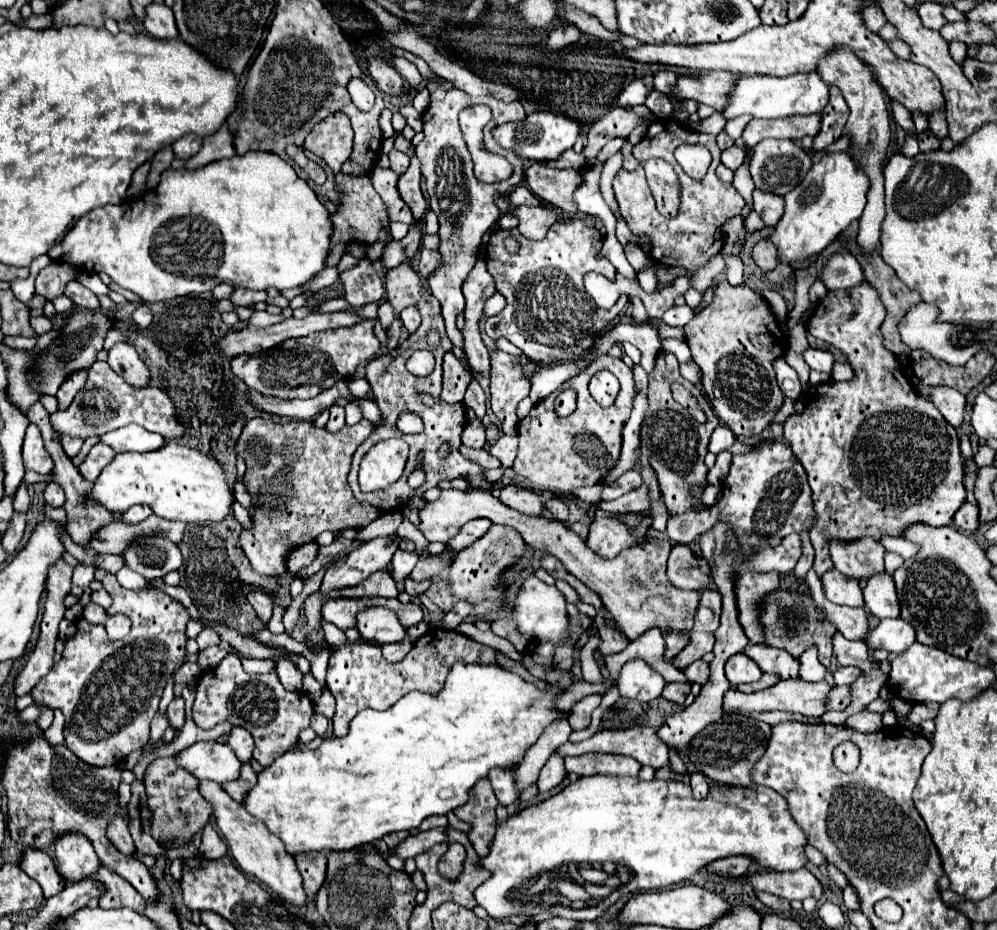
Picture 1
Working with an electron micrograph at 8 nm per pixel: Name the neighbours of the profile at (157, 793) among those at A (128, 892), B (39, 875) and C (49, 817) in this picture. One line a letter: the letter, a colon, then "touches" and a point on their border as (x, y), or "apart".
A: apart
B: apart
C: apart

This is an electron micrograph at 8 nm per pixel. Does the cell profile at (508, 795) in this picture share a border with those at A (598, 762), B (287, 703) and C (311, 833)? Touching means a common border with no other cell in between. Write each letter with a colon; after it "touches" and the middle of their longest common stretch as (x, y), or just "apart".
A: apart
B: apart
C: touches (500, 768)

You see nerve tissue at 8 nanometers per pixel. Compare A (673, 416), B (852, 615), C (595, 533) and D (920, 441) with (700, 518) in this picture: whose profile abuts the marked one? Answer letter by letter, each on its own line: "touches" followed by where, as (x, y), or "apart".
A: touches (687, 511)
B: apart
C: apart
D: touches (806, 480)

